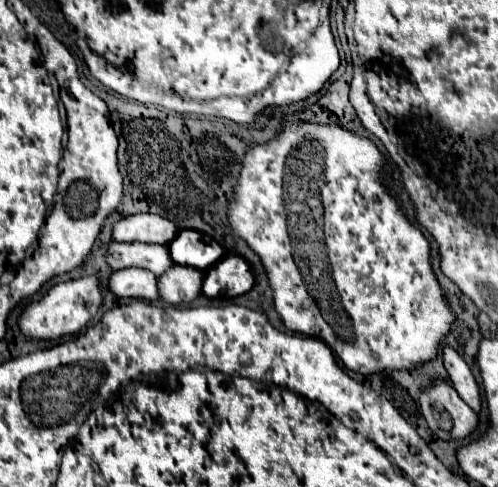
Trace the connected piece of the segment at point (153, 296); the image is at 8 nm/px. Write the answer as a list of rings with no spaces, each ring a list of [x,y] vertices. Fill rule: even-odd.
[[[118,270],[108,278],[108,290],[118,298],[140,298],[140,300],[158,300],[156,276],[148,270]]]

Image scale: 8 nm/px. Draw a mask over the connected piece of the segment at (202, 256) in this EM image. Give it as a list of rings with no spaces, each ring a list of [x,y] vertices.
[[[180,230],[168,244],[168,250],[174,264],[192,266],[198,270],[206,270],[212,262],[218,262],[218,258],[226,256],[224,246],[206,234],[198,234],[196,230]]]

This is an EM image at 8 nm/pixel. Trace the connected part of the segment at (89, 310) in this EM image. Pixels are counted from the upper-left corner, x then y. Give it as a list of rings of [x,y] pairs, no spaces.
[[[96,276],[62,282],[62,284],[52,286],[40,300],[32,300],[24,306],[24,310],[18,318],[18,328],[20,328],[22,336],[26,336],[26,338],[54,340],[60,336],[80,332],[96,316],[100,306],[102,306],[102,294],[100,294]]]

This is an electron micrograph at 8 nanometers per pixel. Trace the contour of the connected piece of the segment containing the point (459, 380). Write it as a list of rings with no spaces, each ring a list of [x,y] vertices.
[[[450,346],[444,348],[444,366],[454,382],[456,392],[460,394],[460,398],[474,410],[480,412],[482,408],[482,400],[480,400],[480,390],[478,384],[468,368],[468,364],[462,360],[462,356],[458,352],[454,352]]]

